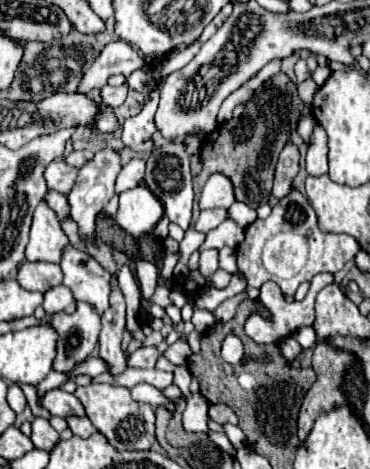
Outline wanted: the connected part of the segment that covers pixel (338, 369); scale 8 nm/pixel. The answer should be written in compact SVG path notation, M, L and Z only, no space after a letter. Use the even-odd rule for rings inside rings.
M316 345L314 347L314 357L312 357L312 369L316 371L316 381L314 385L308 389L306 397L304 397L304 403L302 403L302 409L300 409L300 415L298 415L298 437L304 441L308 437L308 433L312 431L314 427L314 421L322 415L322 413L328 413L332 409L338 409L342 405L348 405L346 401L346 395L340 391L342 389L342 381L344 381L344 375L346 371L350 369L354 361L354 355L352 353L346 353L346 351L340 351L340 349L330 349L326 345Z

